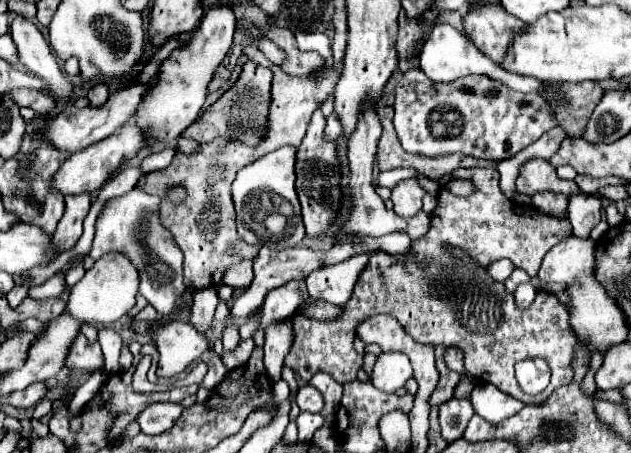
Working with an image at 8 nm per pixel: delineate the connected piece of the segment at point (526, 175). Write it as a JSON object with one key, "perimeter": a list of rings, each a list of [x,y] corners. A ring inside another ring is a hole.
{"perimeter":[[[531,159],[521,167],[517,177],[517,191],[525,195],[535,195],[537,191],[555,191],[571,197],[575,191],[579,191],[579,187],[575,181],[559,179],[555,169],[545,159]]]}

